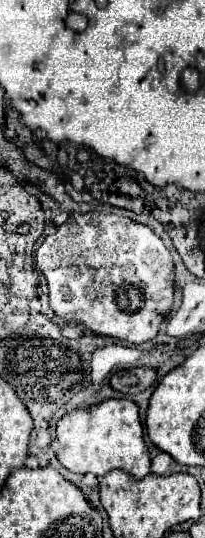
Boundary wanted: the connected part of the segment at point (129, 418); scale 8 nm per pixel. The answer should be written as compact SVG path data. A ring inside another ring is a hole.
M106 399L98 405L66 413L56 429L56 457L72 473L106 475L112 469L144 479L150 473L150 453L144 441L138 405L130 399Z

